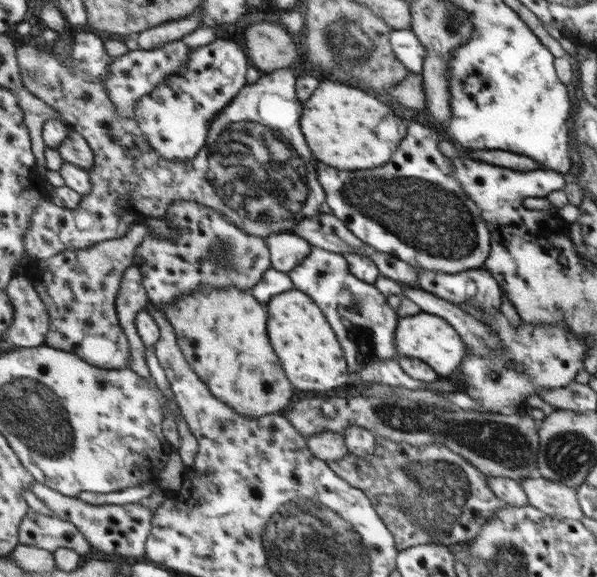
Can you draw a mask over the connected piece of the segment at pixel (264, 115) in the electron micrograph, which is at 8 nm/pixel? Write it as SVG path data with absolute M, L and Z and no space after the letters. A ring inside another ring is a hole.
M82 31L74 33L73 36L74 46L70 59L61 59L52 45L41 46L39 49L34 45L19 45L17 52L22 80L27 89L45 103L52 105L63 119L73 126L73 131L79 132L89 142L94 151L94 167L90 171L93 191L83 197L79 211L59 207L53 204L50 197L41 200L40 206L36 209L29 232L25 234L26 253L35 261L52 258L70 249L85 249L110 239L124 237L117 235L115 231L129 231L131 223L121 223L121 213L123 211L127 213L129 205L137 213L151 215L153 218L163 218L167 213L167 206L171 203L187 201L201 203L220 211L249 235L263 238L270 235L272 231L290 232L301 218L307 219L318 213L330 213L330 207L325 204L324 193L315 179L313 165L317 165L317 161L311 157L311 151L307 149L303 135L299 131L301 103L297 101L293 91L295 64L284 67L283 70L262 73L257 83L247 84L224 111L210 123L208 142L206 147L197 154L197 159L185 161L180 165L175 161L165 160L161 153L152 147L136 118L124 117L116 110L116 104L112 102L107 88L113 57L105 51L103 39L99 39L95 33ZM292 147L307 165L307 169L303 167L303 175L297 175L293 167L287 169L285 165ZM113 215L117 215L115 221L109 219Z

